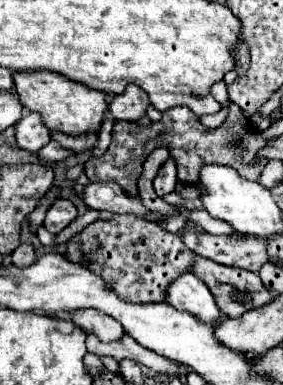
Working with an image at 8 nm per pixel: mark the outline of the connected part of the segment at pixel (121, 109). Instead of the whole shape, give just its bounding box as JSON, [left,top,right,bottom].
[109,85,149,121]

